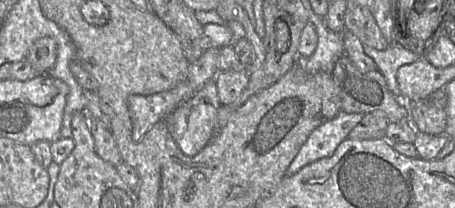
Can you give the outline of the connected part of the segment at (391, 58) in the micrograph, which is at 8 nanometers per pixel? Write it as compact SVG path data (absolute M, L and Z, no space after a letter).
M390 45L385 50L377 50L370 46L363 46L363 49L364 53L375 61L377 70L383 74L389 90L396 97L400 97L397 71L401 66L420 59L421 54L417 54L401 45Z

